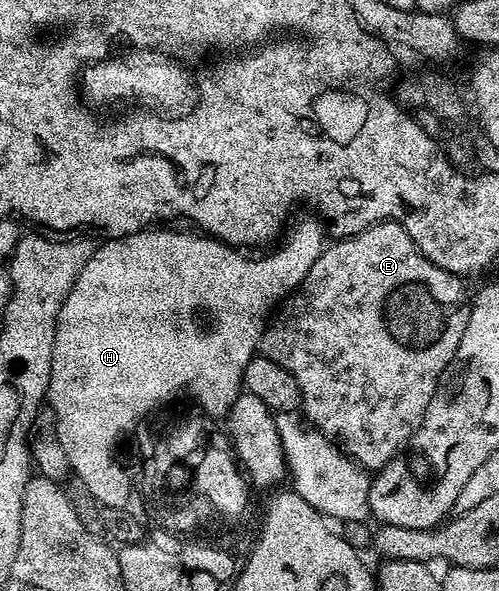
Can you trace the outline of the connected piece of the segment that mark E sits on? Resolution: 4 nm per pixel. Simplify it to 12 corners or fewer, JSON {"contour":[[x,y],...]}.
{"contour":[[397,221],[333,240],[258,349],[379,471],[457,360],[465,282]]}

